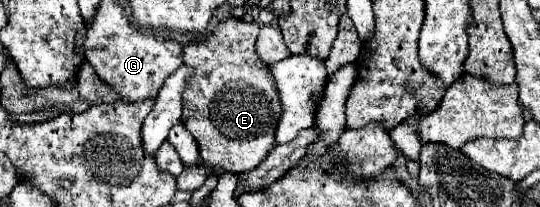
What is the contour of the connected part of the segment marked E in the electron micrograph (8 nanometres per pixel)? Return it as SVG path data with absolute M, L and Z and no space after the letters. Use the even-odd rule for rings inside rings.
M228 18L206 42L184 48L184 64L192 66L196 72L182 96L182 124L196 138L204 166L184 168L176 178L178 190L198 190L214 168L238 174L252 170L274 148L274 132L282 114L282 102L270 70L260 64L254 52L258 30L258 24Z

